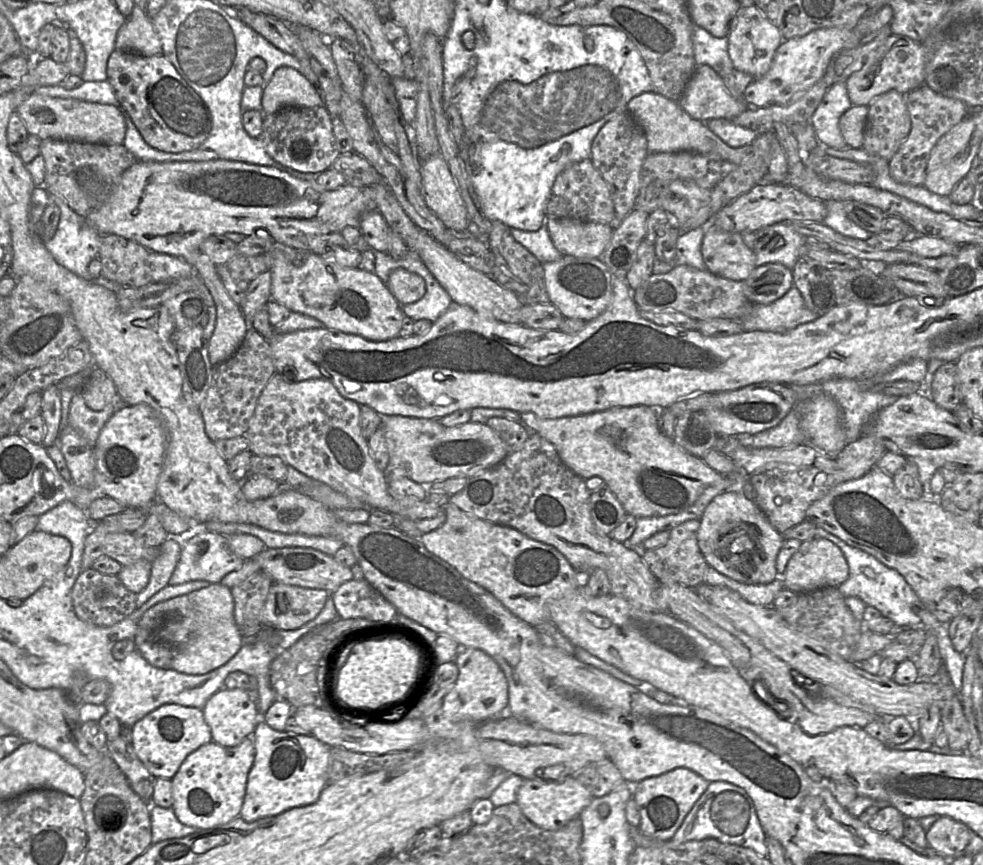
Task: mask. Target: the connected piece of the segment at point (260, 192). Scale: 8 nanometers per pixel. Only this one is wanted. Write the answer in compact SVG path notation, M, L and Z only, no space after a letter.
M231 160L189 162L144 162L137 161L122 175L119 185L108 200L92 211L86 222L101 235L117 235L146 247L149 251L174 255L191 264L208 288L216 307L216 325L208 341L208 355L214 366L229 359L240 347L250 323L229 296L222 284L216 265L201 251L201 244L210 236L239 233L244 236L266 230L275 242L299 250L323 256L332 247L341 246L361 253L367 242L360 230L361 216L377 209L374 189L345 184L334 190L324 190L315 181L295 178L287 172L271 166L262 166Z

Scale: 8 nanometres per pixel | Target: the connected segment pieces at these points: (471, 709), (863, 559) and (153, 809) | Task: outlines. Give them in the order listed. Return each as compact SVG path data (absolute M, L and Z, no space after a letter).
M460 648L454 662L458 667L458 678L441 703L446 719L452 722L484 723L508 714L508 682L493 658L478 649Z
M816 526L816 536L827 539L838 546L847 560L848 578L838 586L838 590L845 598L860 598L866 606L873 606L880 611L882 616L892 620L896 627L921 626L918 610L927 608L897 570L887 567L872 555L848 545L821 527Z
M150 805L150 820L151 820L151 843L172 838L181 838L186 835L202 830L193 826L182 824L173 809L163 808L157 805Z

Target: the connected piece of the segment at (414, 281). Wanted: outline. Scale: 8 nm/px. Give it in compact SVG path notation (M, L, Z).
M404 268L391 272L387 287L402 306L421 300L426 293L425 280Z

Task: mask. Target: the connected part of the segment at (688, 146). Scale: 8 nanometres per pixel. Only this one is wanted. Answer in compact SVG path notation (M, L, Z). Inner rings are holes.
M641 93L627 104L625 112L628 112L643 129L649 153L689 151L717 156L733 166L741 165L752 153L752 144L738 148L728 146L710 131L704 122L690 117L676 100L659 93Z

